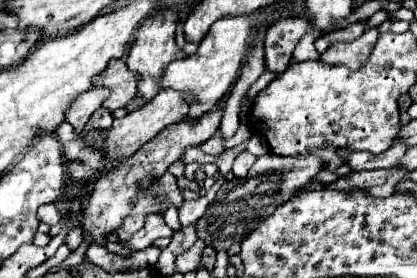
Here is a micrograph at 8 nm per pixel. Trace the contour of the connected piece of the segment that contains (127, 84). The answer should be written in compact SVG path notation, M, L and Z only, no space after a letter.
M110 59L108 67L94 77L92 87L110 89L110 97L102 103L104 109L114 111L118 107L126 107L136 95L136 75L128 69L124 59Z

